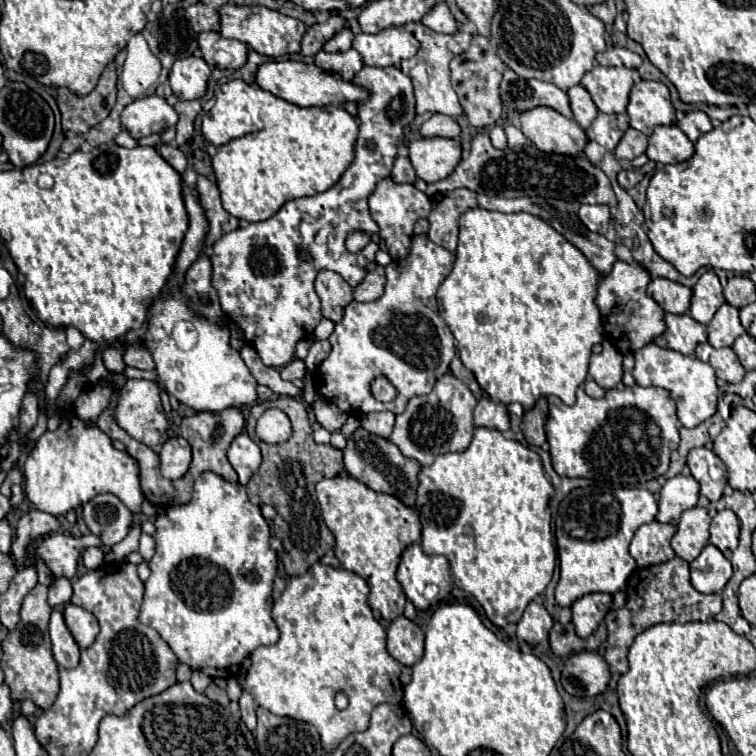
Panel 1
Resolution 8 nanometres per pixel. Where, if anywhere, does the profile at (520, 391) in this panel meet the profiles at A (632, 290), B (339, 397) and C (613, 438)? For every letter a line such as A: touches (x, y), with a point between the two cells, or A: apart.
A: touches (599, 310)
B: touches (439, 305)
C: touches (563, 400)

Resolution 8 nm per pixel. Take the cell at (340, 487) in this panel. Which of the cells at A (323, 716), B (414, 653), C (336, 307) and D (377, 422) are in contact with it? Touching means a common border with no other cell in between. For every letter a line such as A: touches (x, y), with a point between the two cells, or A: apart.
A: touches (366, 584)
B: touches (394, 618)
C: apart
D: apart

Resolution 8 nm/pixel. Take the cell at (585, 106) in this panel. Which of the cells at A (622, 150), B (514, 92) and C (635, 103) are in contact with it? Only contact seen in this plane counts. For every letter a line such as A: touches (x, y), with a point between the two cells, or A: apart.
A: apart
B: touches (570, 104)
C: apart

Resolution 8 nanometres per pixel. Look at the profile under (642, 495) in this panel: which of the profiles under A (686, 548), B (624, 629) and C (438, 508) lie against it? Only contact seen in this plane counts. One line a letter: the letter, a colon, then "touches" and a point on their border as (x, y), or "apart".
A: apart
B: touches (628, 577)
C: touches (555, 546)

